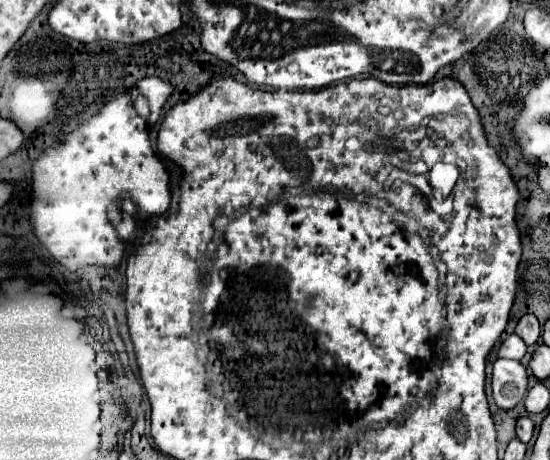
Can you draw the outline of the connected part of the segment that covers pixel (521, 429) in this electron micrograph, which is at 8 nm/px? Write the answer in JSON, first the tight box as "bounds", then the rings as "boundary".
{"bounds":[516,417,534,443],"boundary":[[[520,417],[518,423],[516,423],[516,437],[524,443],[528,443],[532,439],[532,433],[534,433],[534,423],[530,417]]]}

